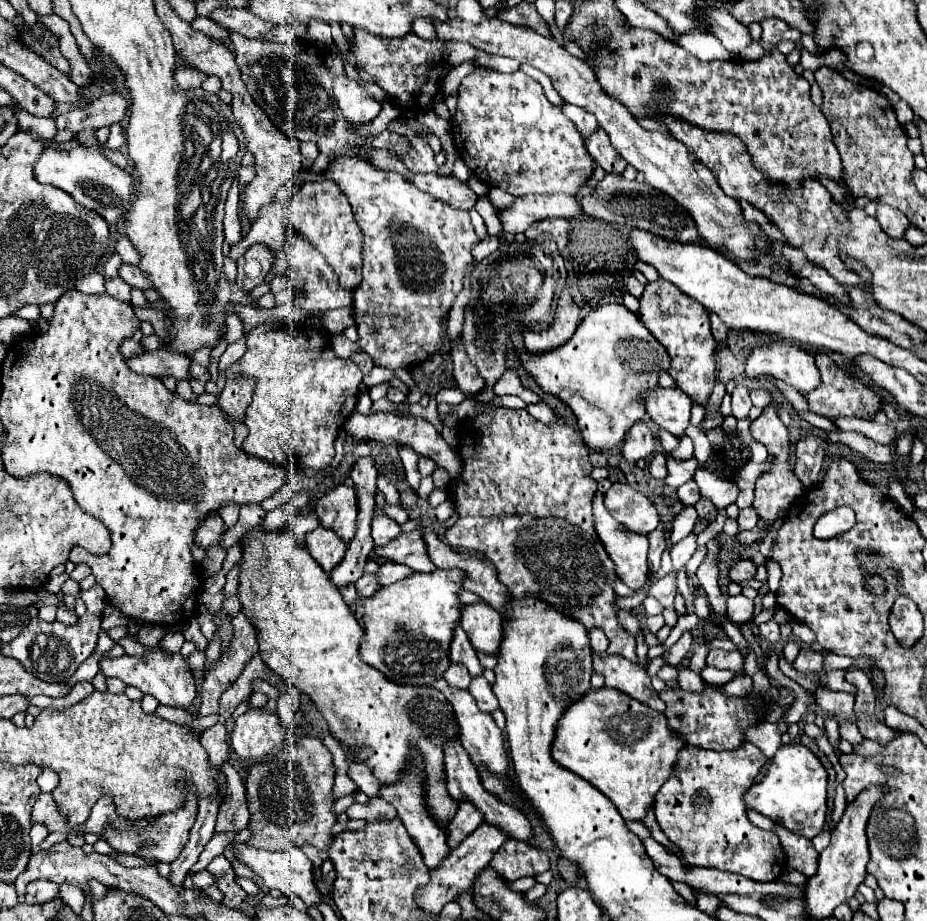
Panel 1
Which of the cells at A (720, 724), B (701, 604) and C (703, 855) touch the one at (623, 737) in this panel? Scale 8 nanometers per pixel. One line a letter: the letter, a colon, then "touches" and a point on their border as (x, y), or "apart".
A: touches (673, 729)
B: apart
C: touches (668, 778)

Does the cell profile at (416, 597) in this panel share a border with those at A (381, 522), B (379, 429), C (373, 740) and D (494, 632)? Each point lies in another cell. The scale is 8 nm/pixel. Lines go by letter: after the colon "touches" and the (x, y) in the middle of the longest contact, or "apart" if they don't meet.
A: apart
B: apart
C: touches (382, 671)
D: touches (460, 614)

